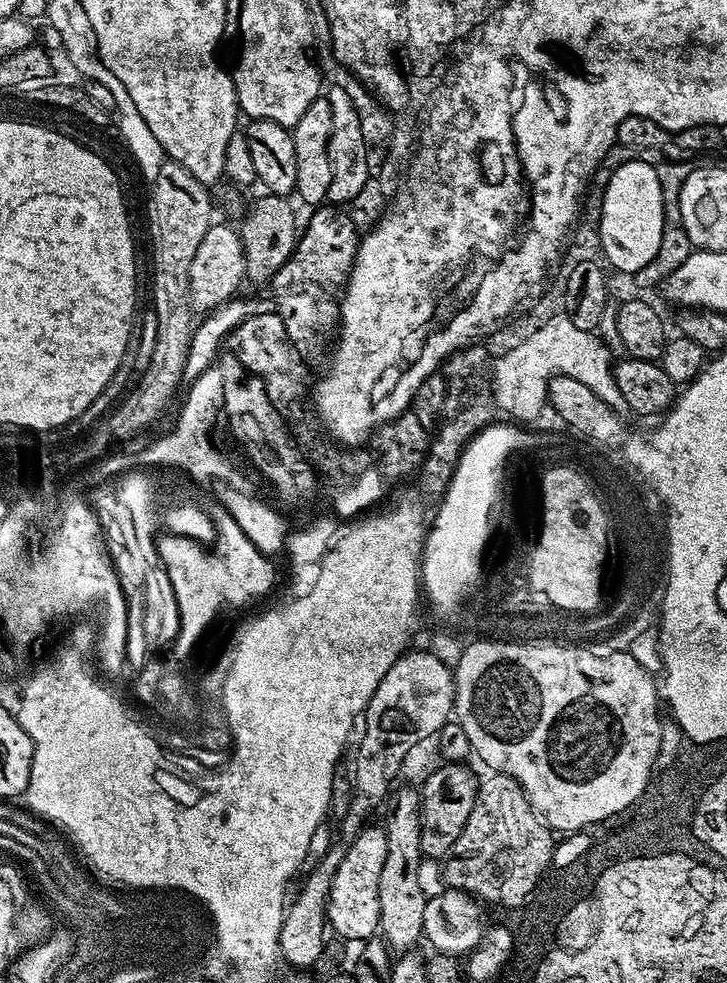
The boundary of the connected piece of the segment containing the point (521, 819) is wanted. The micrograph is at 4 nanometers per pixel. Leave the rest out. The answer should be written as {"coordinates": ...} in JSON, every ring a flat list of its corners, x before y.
{"coordinates":[[492,772,481,779,476,786,474,810,470,810,470,818,466,818,466,826,462,826,462,834,458,834,458,842,443,857,444,880,449,889,467,892,477,901,489,900,492,904,502,904,504,908,513,907,517,900,528,900,532,891,541,883,548,872,548,863,554,859,554,832,532,810,531,802,526,798,524,788,514,778,501,772]]}

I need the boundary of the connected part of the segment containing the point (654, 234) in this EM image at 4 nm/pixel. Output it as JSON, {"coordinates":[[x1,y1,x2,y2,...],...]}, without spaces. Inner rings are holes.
{"coordinates":[[628,160,611,169,604,188,604,201,598,205,600,250,615,271,635,274,658,254,664,225,662,186,658,186,655,167,644,160],[617,167,617,168,616,168]]}

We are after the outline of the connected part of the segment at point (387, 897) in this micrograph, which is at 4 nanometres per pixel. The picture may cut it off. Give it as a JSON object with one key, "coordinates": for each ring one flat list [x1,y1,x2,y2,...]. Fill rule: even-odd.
{"coordinates":[[397,787,394,795,387,801,383,809,382,827,386,834,386,863,382,866,382,874,378,877,378,906,380,907,379,935,393,953,403,954,417,947,424,935,424,901,426,892,420,889,420,797,415,787]]}

